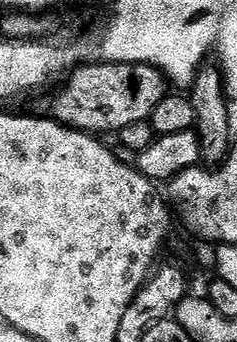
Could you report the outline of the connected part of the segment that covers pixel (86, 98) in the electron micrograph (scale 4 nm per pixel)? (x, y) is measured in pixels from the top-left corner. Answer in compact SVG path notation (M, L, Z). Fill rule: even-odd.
M116 61L97 64L79 64L69 74L70 82L55 95L50 105L49 116L53 120L79 133L118 135L131 123L149 121L160 99L168 96L167 79L154 65L124 65Z

